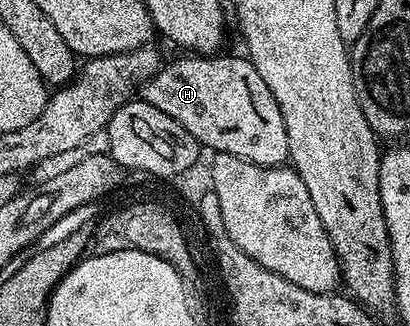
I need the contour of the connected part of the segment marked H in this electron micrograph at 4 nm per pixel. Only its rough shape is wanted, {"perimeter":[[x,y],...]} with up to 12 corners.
{"perimeter":[[252,60],[165,62],[143,102],[209,152],[289,162],[286,121]]}

